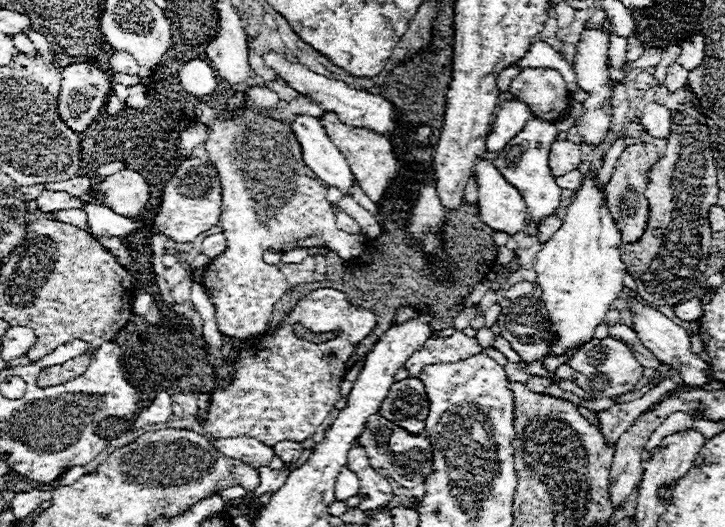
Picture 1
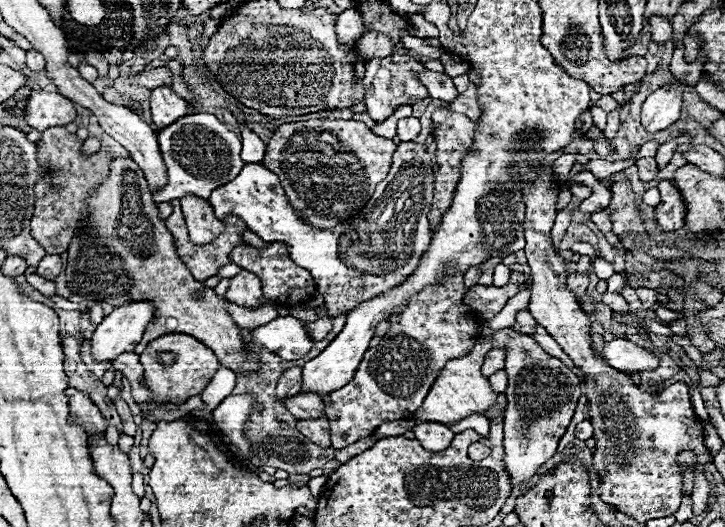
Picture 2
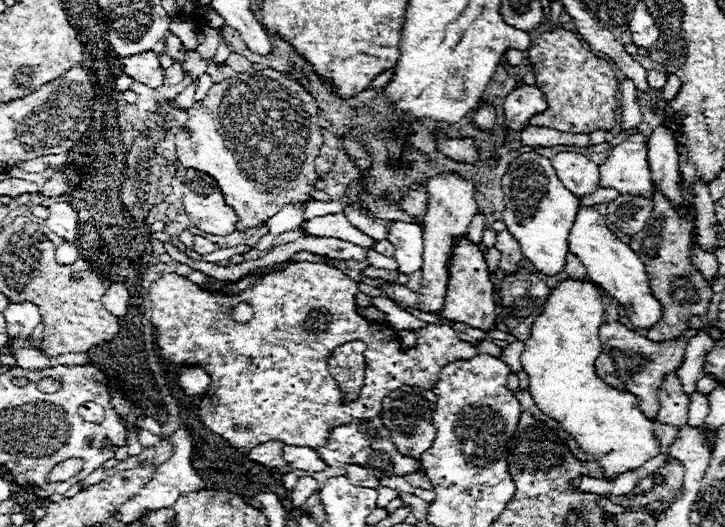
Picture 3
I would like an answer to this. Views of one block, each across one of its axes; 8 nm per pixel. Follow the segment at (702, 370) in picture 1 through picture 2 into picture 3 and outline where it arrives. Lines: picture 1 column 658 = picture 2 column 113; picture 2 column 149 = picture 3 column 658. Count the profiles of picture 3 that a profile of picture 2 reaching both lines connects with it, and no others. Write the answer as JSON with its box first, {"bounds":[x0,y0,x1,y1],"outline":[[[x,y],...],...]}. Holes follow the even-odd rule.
{"bounds":[568,206,664,330],"outline":[[[582,206],[580,214],[576,216],[576,222],[574,222],[572,230],[570,230],[568,244],[570,244],[570,252],[576,254],[580,258],[580,262],[584,264],[584,268],[588,272],[588,278],[594,284],[598,284],[620,306],[626,308],[626,316],[628,316],[630,324],[636,330],[640,330],[640,328],[650,330],[652,326],[656,326],[662,320],[664,308],[650,292],[644,264],[640,262],[640,258],[636,258],[636,254],[628,248],[628,244],[620,242],[608,230],[606,218],[602,214],[598,214],[592,208]]]}

